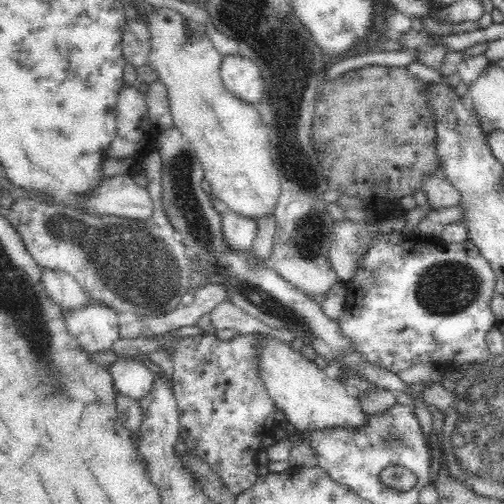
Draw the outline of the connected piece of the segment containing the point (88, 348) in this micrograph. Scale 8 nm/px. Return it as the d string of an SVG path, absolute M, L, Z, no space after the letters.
M82 306L76 310L63 310L68 332L76 337L84 352L104 352L120 339L118 314L109 307Z

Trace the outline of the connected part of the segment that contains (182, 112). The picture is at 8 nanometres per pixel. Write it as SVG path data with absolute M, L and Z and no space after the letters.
M164 7L164 10L156 9L156 14L147 13L142 17L151 36L147 64L156 71L158 80L166 85L173 126L196 149L205 180L211 186L210 194L226 203L228 210L252 219L273 213L281 188L271 157L268 127L262 122L257 106L240 100L224 87L220 78L223 55L218 53L205 32L188 29L186 17L180 11Z

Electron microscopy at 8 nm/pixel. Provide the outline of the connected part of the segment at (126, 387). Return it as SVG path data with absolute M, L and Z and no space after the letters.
M117 356L108 366L115 390L132 399L144 398L152 388L154 375L144 364L131 356Z

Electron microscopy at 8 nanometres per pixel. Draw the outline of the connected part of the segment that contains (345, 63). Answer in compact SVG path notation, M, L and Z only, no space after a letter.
M416 49L368 52L355 57L346 57L338 59L338 62L330 63L323 80L329 81L347 70L364 68L365 66L406 67L411 62L416 62L416 58L418 58Z

